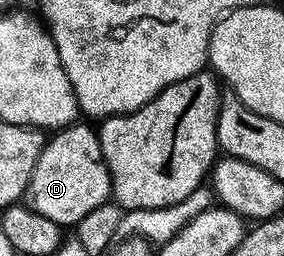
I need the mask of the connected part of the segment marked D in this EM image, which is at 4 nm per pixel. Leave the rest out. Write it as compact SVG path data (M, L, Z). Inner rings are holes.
M73 124L55 131L45 141L28 182L26 204L38 216L54 220L61 228L75 227L88 212L112 198L112 177L102 156L100 135L88 126Z

